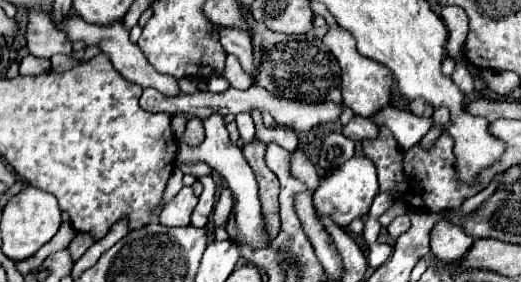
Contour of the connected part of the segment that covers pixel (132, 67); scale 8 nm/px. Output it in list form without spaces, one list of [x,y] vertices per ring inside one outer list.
[[[63,17],[63,21],[61,21],[61,31],[67,33],[69,41],[73,41],[73,43],[75,43],[75,41],[85,41],[87,47],[99,47],[101,53],[111,59],[113,67],[115,67],[125,79],[129,79],[129,81],[141,85],[143,89],[145,89],[145,87],[153,87],[153,89],[157,89],[157,91],[161,91],[161,93],[165,93],[165,95],[177,95],[177,93],[179,93],[177,81],[175,81],[173,77],[169,77],[169,75],[163,75],[163,73],[155,71],[155,69],[147,63],[147,59],[143,57],[141,49],[129,41],[129,31],[123,27],[123,23],[109,25],[109,27],[99,27],[99,25],[91,25],[91,23],[87,23],[87,21],[83,21],[81,17]]]

